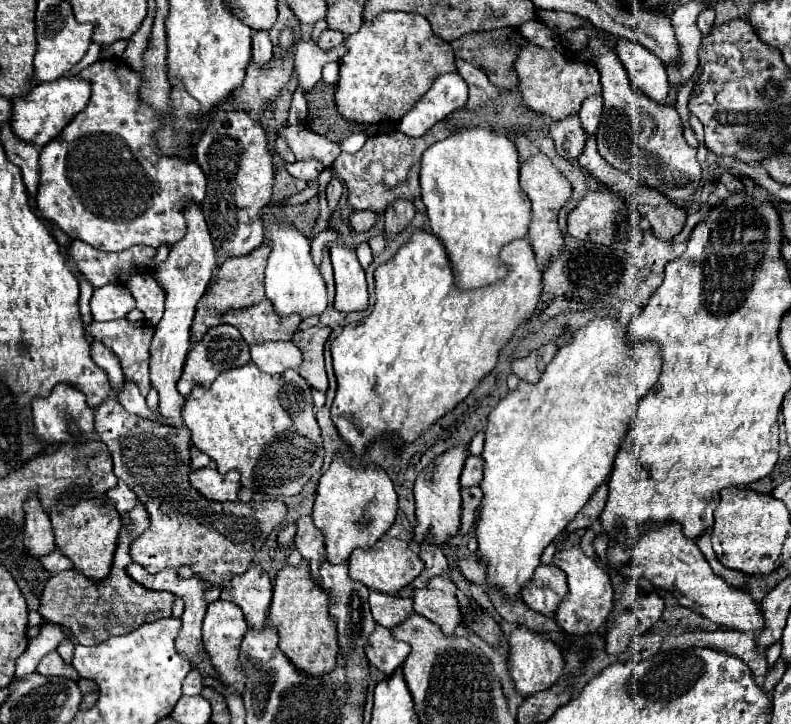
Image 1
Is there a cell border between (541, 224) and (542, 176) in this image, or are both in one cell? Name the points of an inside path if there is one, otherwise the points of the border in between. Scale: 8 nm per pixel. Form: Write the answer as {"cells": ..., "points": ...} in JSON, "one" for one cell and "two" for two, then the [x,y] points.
{"cells":"one","points":[[543,193]]}

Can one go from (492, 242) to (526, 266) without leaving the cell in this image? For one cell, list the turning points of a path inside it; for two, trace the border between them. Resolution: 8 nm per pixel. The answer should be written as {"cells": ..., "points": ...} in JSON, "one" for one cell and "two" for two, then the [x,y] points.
{"cells":"two","points":[[485,286],[493,284],[508,273],[506,266],[499,261],[499,253],[504,244],[508,244],[508,242],[512,242],[516,238],[528,237]]}

